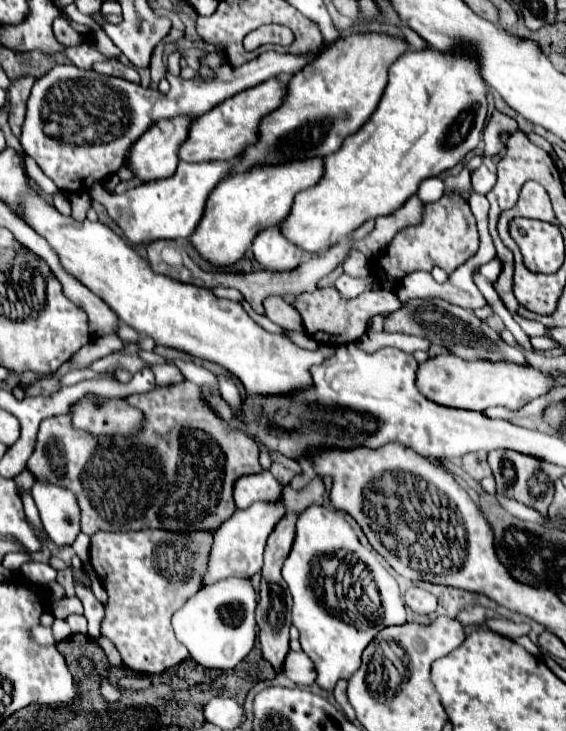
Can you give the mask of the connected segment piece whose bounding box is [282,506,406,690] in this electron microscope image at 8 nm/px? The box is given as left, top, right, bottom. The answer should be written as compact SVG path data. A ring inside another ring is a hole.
M310 506L306 508L298 522L296 522L296 540L292 546L290 556L284 562L282 576L292 592L294 606L292 606L292 624L300 632L302 650L310 656L316 666L318 678L316 684L324 690L332 690L338 680L348 680L360 666L360 656L364 648L374 640L374 636L386 626L400 626L406 624L406 610L398 590L398 582L386 568L378 562L372 550L366 550L352 526L340 516L338 512L326 510L324 506ZM374 584L374 592L378 596L370 596L368 588Z

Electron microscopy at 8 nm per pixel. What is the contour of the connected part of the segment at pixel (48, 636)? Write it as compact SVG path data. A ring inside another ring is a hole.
M36 626L36 628L32 630L32 638L34 638L38 644L42 644L42 646L50 646L50 644L54 644L52 630L46 628L46 626Z

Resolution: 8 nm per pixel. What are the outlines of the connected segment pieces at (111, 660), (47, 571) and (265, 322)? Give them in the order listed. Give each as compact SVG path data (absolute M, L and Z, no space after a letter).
M100 636L99 638L97 638L96 641L98 642L98 645L104 651L107 657L108 664L111 667L117 667L121 665L122 659L120 657L120 654L109 639L107 639L106 637Z
M30 561L22 565L23 576L36 584L36 586L48 586L56 580L56 570L48 564Z
M240 300L240 304L242 304L242 308L244 308L244 310L250 314L250 318L252 318L256 324L260 324L264 330L268 330L268 332L274 332L274 334L282 334L282 328L280 328L280 326L276 326L274 322L270 322L266 316L260 316L260 314L256 314L256 312L254 312L254 310L248 306L248 302L246 302L246 300L244 300L244 302Z

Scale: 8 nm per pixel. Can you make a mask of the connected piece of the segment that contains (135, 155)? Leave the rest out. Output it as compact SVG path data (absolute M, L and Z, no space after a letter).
M172 118L166 122L156 122L150 126L132 148L130 168L134 174L144 180L160 180L168 178L176 172L180 162L178 146L182 146L192 118Z

